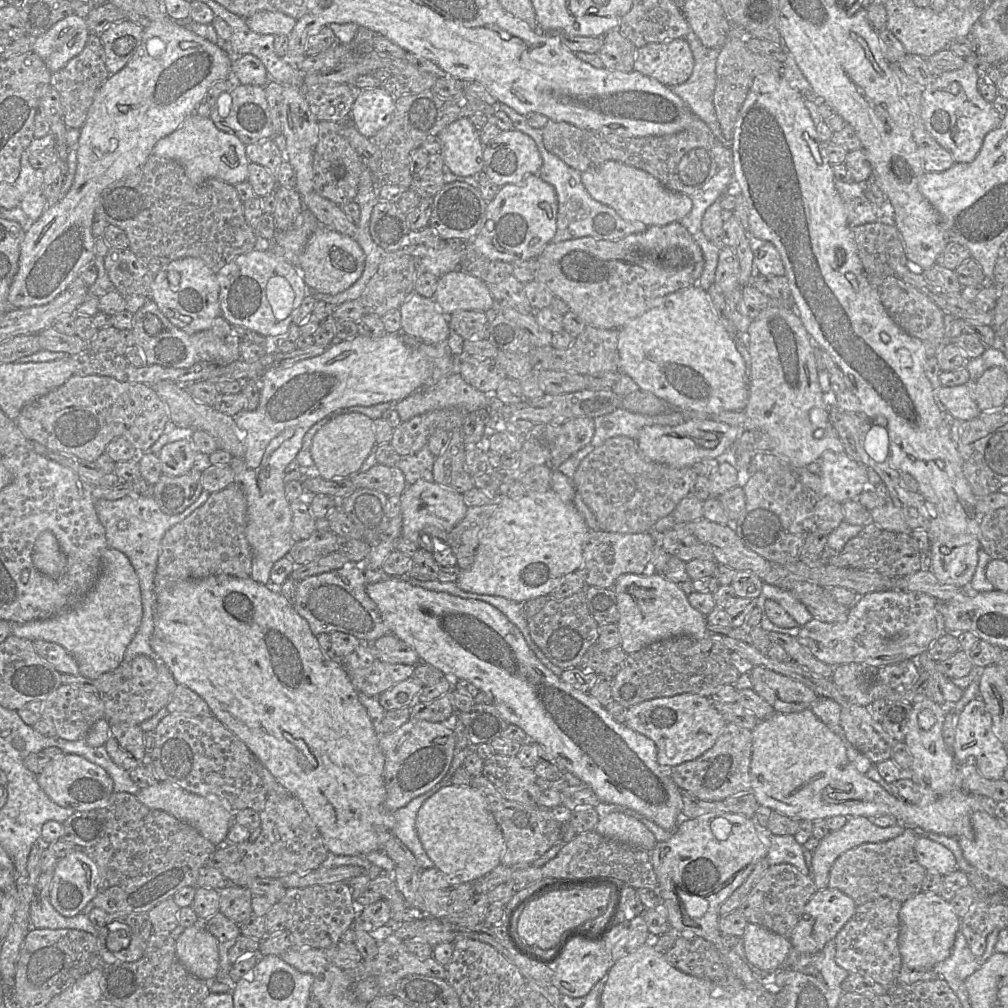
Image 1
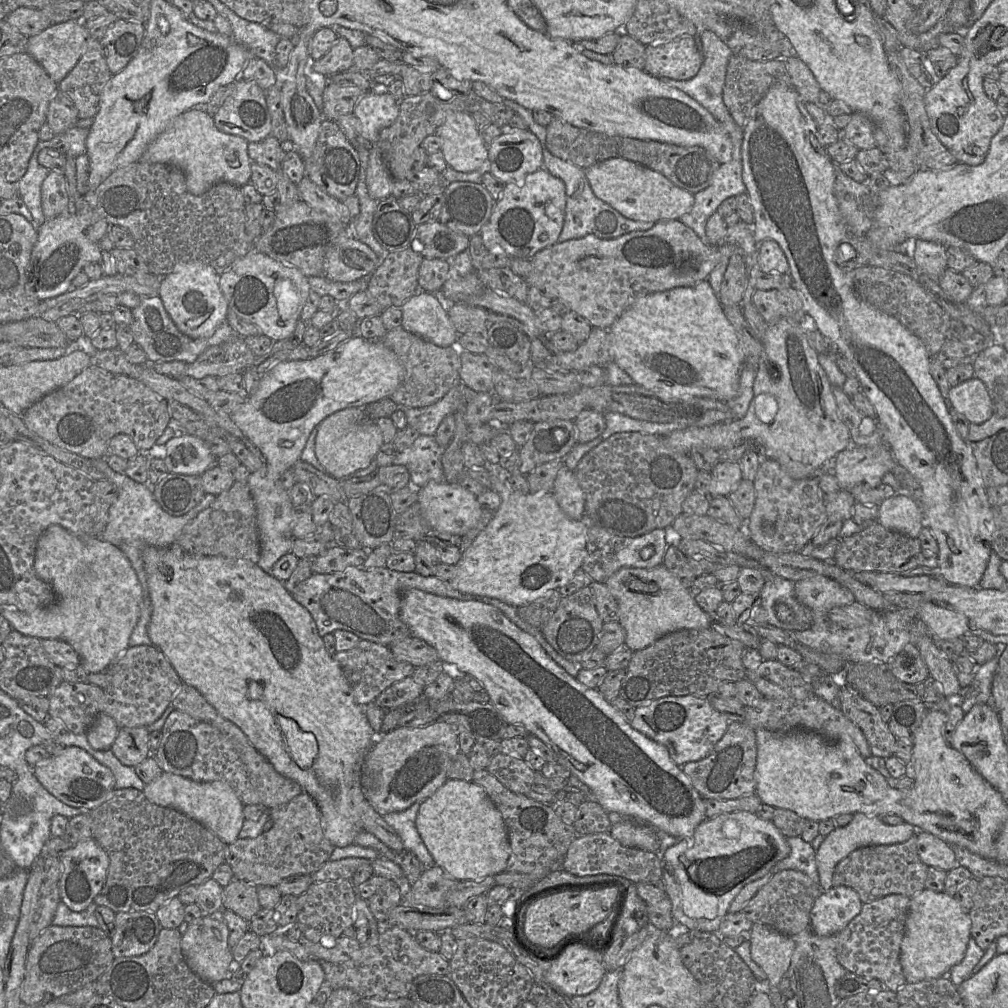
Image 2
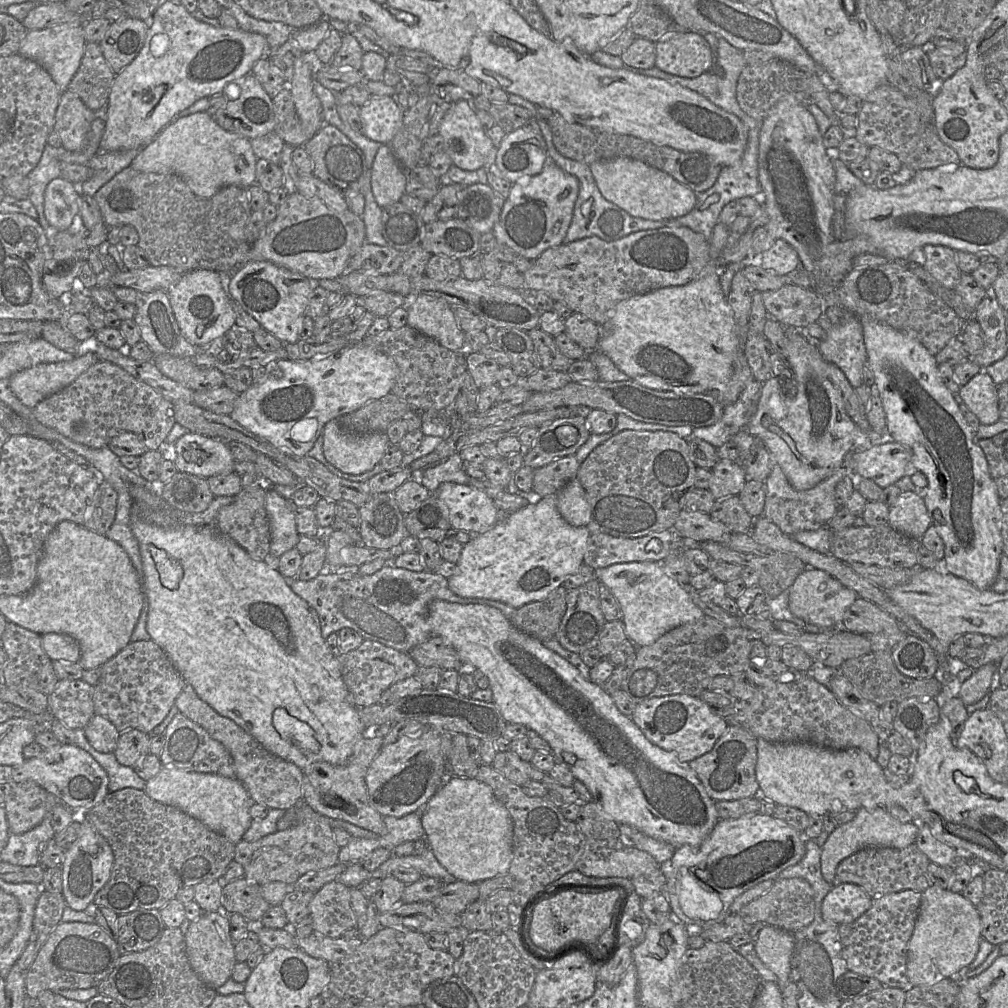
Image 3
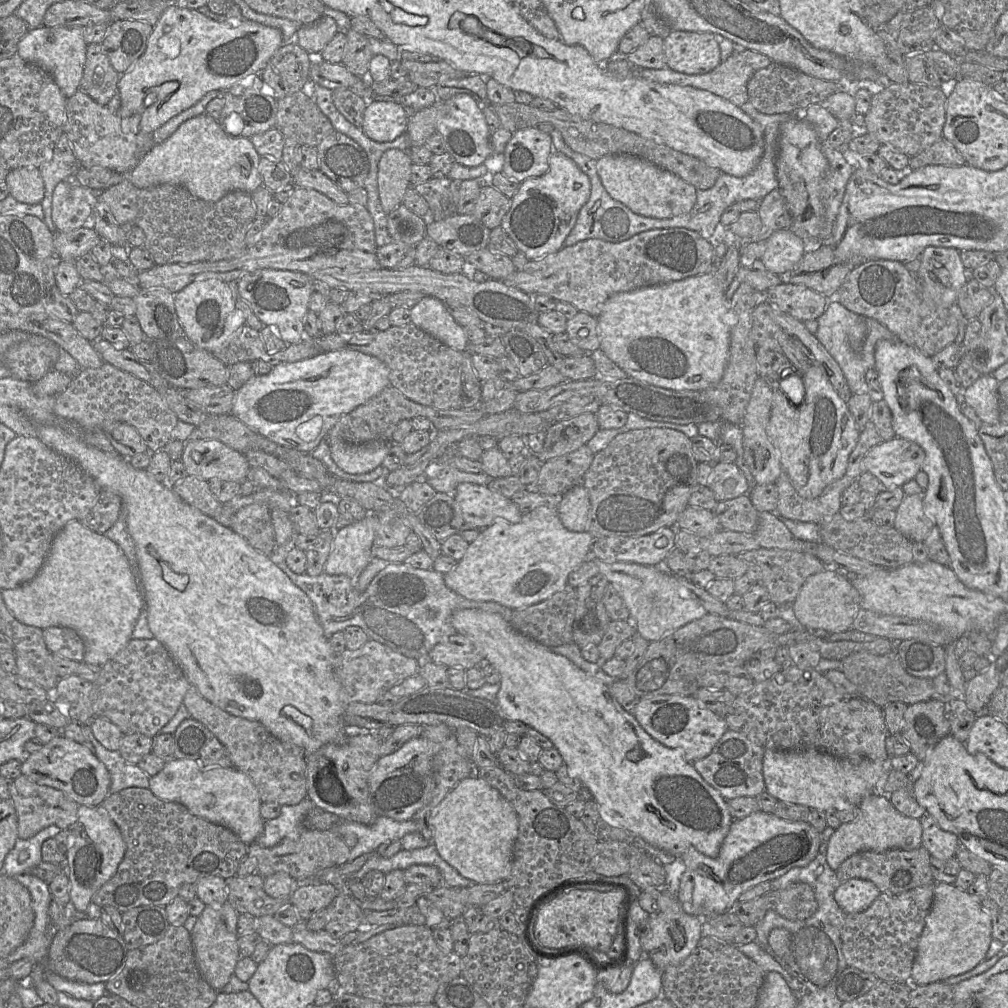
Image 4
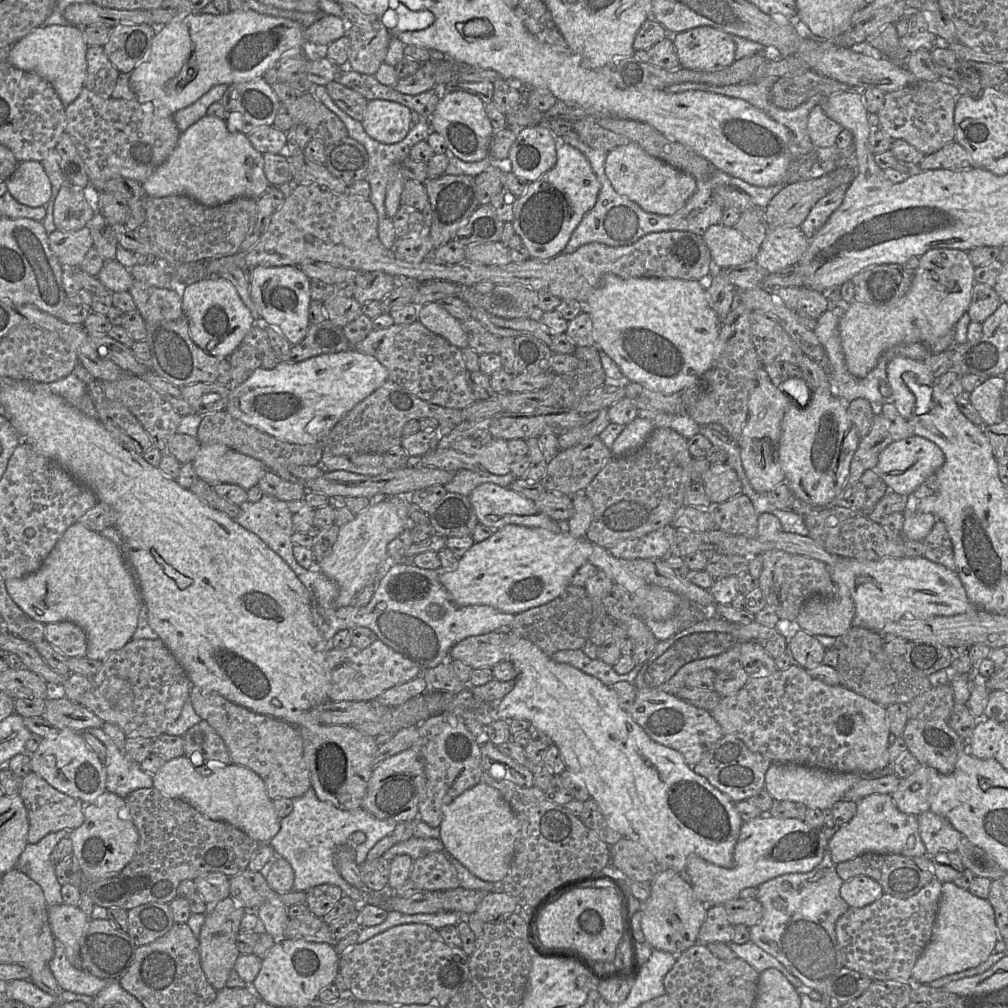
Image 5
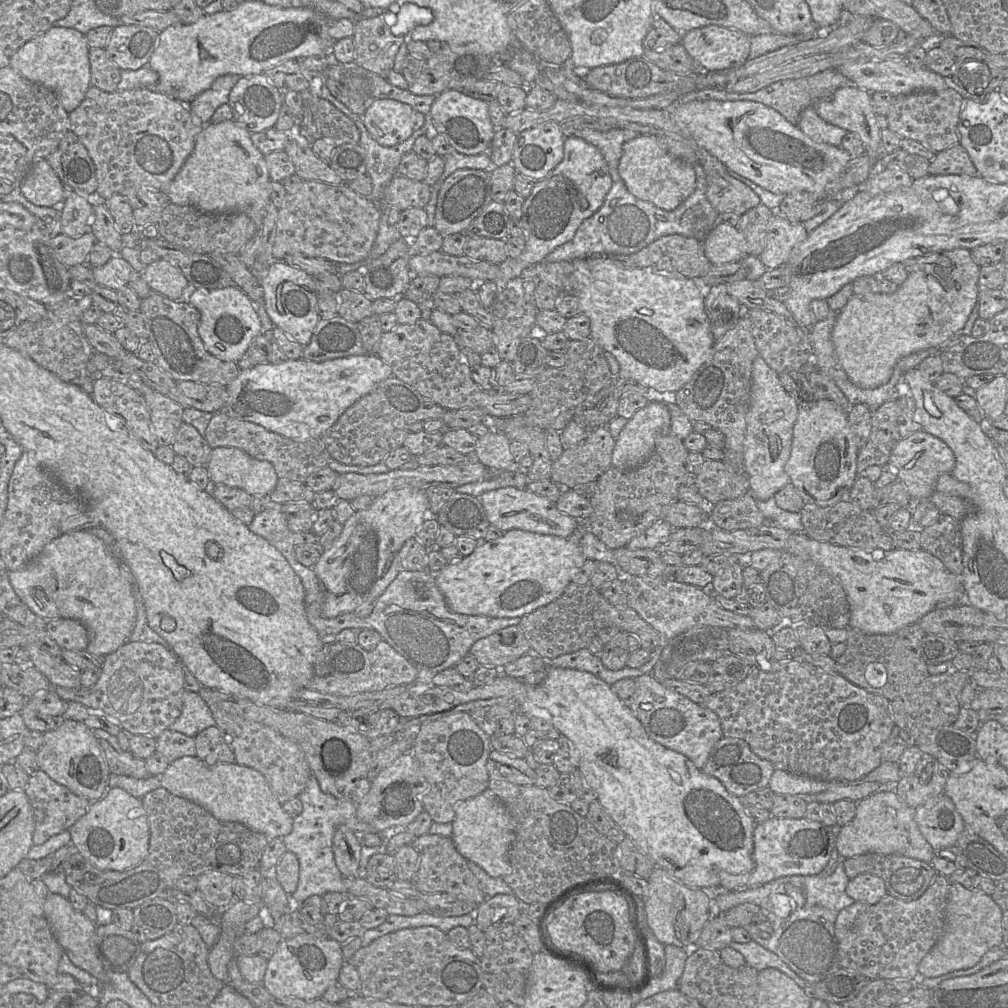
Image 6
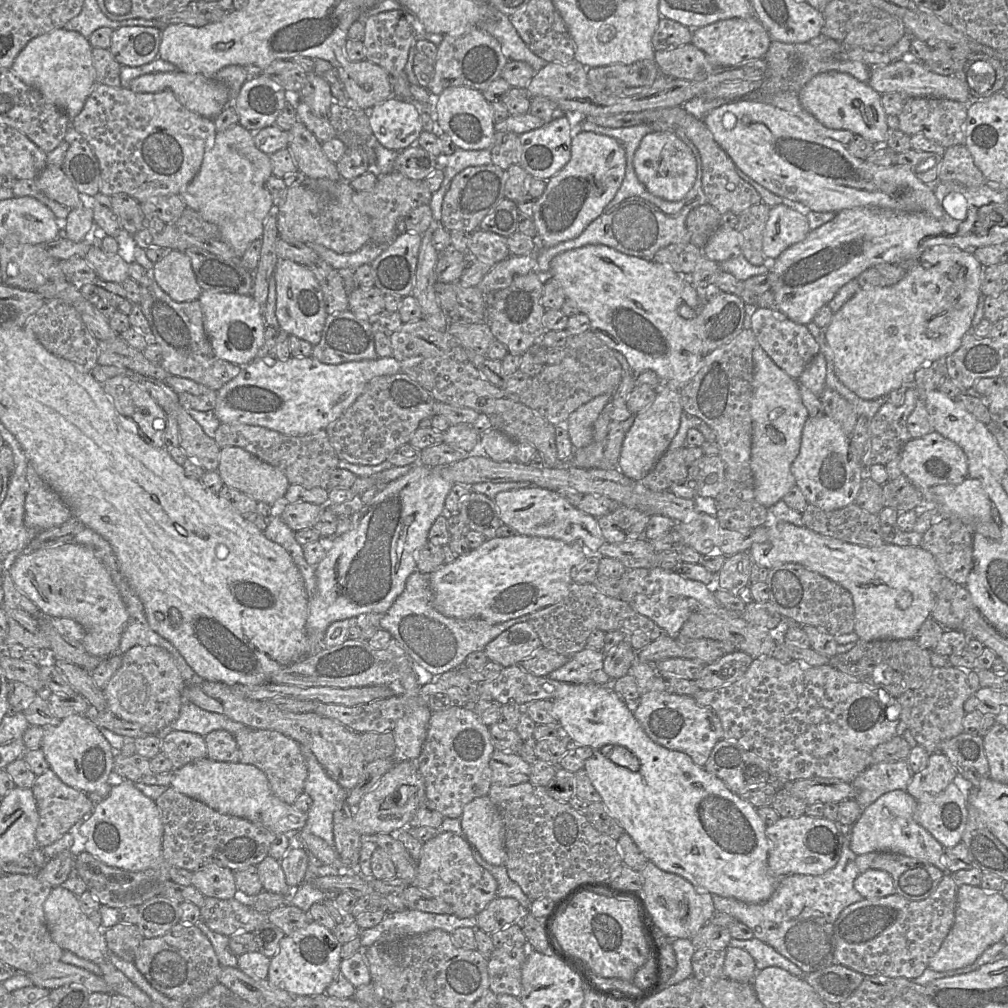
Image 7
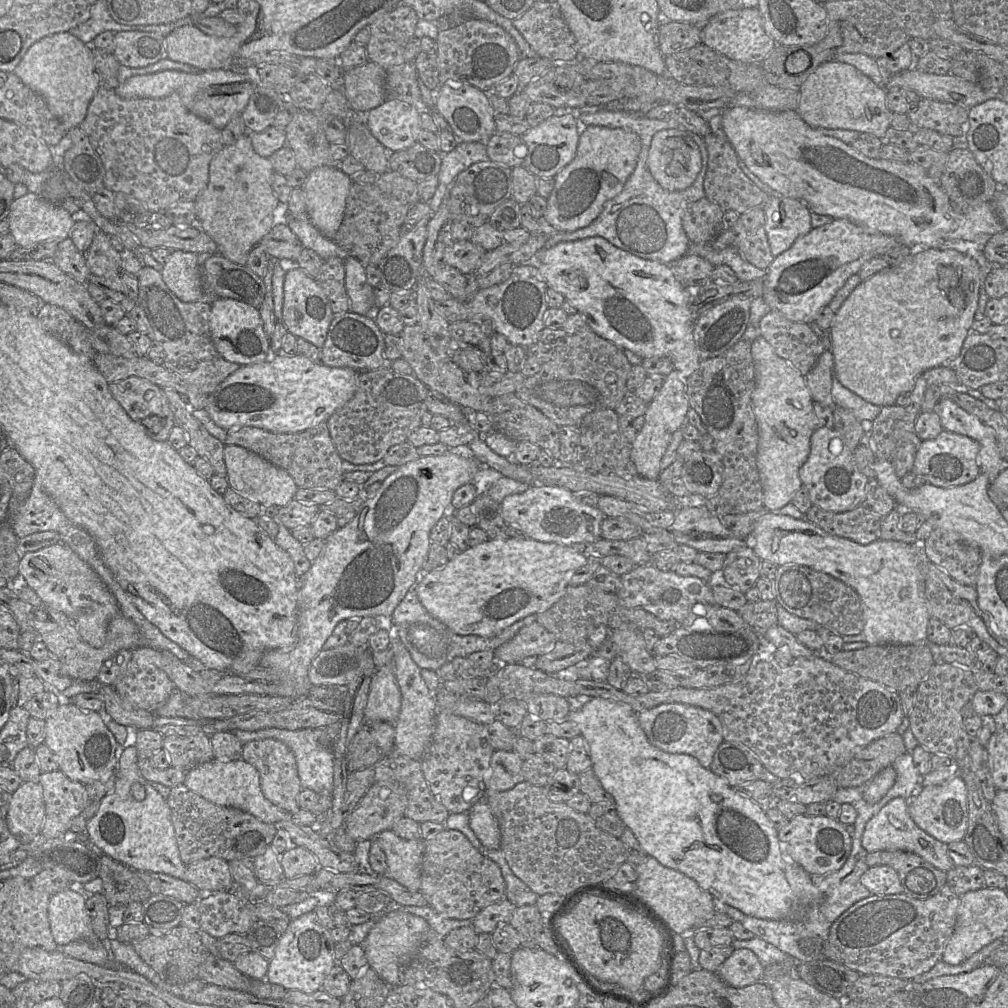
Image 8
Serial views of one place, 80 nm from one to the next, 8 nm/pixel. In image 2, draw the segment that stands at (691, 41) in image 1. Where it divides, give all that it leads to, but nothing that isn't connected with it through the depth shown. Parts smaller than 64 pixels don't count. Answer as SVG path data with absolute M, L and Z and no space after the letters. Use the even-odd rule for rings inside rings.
M711 31L697 32L694 37L698 42L698 48L703 55L703 62L697 75L689 80L673 80L670 78L659 79L669 86L681 90L699 102L721 123L727 133L730 134L734 127L734 120L723 102L722 93L725 83L727 64L730 57L734 54L734 51Z

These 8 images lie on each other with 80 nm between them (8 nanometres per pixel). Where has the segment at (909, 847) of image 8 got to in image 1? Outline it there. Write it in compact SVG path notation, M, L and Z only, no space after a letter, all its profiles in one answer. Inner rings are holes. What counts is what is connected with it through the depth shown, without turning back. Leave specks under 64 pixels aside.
M864 816L849 817L839 830L830 831L820 840L812 853L811 877L817 889L828 888L829 874L835 860L845 851L863 843L884 842L904 832L906 827L896 824L891 827L879 827Z

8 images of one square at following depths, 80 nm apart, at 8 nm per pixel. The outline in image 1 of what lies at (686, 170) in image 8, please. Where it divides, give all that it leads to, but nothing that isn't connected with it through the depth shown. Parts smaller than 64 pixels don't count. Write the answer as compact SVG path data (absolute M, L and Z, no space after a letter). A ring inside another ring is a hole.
M609 160L587 169L581 173L581 180L593 199L610 206L623 219L642 222L648 227L680 221L692 209L691 196L670 191L651 174L618 161Z

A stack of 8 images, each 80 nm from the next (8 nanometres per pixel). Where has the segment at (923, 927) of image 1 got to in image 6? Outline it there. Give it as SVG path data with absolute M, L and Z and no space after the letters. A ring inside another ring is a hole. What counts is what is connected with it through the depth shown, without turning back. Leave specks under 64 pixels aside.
M951 882L944 930L936 944L920 961L918 973L924 977L937 977L948 972L973 967L990 949L999 947L1003 938L1002 911L991 895Z

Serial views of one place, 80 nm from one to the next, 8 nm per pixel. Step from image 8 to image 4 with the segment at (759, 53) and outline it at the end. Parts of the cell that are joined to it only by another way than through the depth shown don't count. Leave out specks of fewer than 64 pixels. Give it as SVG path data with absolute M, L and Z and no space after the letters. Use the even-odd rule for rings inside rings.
M674 30L663 39L663 47L666 68L676 72L706 74L722 62L713 33Z

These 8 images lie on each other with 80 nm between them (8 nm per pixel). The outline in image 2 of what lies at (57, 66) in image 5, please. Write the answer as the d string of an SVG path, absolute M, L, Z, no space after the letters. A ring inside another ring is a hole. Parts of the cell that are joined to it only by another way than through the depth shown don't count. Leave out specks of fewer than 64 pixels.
M69 20L28 37L26 53L34 57L58 84L85 53L89 38L83 20Z

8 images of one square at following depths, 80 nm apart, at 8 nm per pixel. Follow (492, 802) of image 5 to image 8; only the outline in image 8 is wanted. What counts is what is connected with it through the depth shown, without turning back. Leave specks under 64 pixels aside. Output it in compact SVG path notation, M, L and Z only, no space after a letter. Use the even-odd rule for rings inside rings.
M487 799L476 802L468 811L469 825L481 844L492 850L501 847L501 830L496 816L493 814Z

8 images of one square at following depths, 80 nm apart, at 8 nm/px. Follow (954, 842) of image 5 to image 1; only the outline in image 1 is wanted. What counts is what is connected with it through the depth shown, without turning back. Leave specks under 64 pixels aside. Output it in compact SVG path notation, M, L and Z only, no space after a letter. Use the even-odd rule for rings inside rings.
M919 835L915 843L915 854L927 872L937 872L944 876L957 869L957 860L952 851L926 835Z

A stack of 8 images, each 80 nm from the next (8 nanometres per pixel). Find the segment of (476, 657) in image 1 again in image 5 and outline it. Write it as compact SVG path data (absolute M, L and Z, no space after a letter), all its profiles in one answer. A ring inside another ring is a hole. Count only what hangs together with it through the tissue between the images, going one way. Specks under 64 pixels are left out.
M509 631L507 634L507 643L508 659L505 661L510 661L514 665L517 676L514 680L515 685L513 689L502 698L496 707L498 720L527 720L536 728L548 734L560 749L567 768L571 769L585 783L590 796L596 800L609 826L619 832L624 838L631 839L644 846L658 865L658 872L660 869L672 869L677 873L683 873L686 867L686 859L691 853L721 867L730 868L733 866L734 847L739 838L743 821L735 808L735 803L728 796L712 786L706 778L697 774L679 751L652 740L641 726L633 720L630 713L621 708L612 688L605 685L601 680L569 664L554 661L551 656L544 653L533 642L515 635L512 631Z

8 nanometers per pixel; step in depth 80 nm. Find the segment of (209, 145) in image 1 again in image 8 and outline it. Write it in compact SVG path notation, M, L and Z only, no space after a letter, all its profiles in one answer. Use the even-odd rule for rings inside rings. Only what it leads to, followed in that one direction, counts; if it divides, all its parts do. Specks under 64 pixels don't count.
M249 133L237 142L224 148L211 160L209 181L206 188L194 201L197 223L217 244L218 252L228 260L246 265L250 251L279 222L277 207L280 202L272 188L273 165L269 158L259 156L253 149Z

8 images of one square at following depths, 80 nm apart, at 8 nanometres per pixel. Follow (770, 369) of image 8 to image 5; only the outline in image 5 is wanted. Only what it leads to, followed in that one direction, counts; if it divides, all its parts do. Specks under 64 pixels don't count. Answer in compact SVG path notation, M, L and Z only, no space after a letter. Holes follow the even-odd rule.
M761 365L756 372L755 385L748 400L748 416L740 437L740 456L750 484L762 494L785 482L779 459L779 441L782 419L790 402L793 400L773 385Z

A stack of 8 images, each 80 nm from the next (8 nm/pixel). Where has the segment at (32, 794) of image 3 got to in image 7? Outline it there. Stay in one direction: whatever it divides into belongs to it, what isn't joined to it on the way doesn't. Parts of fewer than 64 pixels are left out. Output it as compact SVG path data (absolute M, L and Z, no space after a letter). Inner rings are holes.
M47 769L36 777L31 790L39 813L39 822L35 833L36 843L39 847L50 845L61 838L90 814L95 805L85 792L62 782L51 769Z

